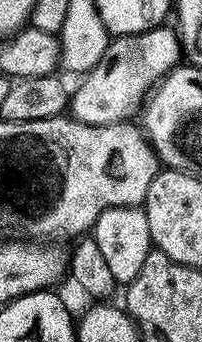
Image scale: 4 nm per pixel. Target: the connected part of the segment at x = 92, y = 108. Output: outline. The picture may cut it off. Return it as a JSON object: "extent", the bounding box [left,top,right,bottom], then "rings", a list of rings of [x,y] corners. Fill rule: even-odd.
{"extent":[69,27,183,125],"rings":[[[156,27],[124,37],[112,36],[101,63],[82,78],[69,97],[69,113],[86,125],[118,125],[140,112],[155,86],[180,64],[183,46],[174,28]]]}

